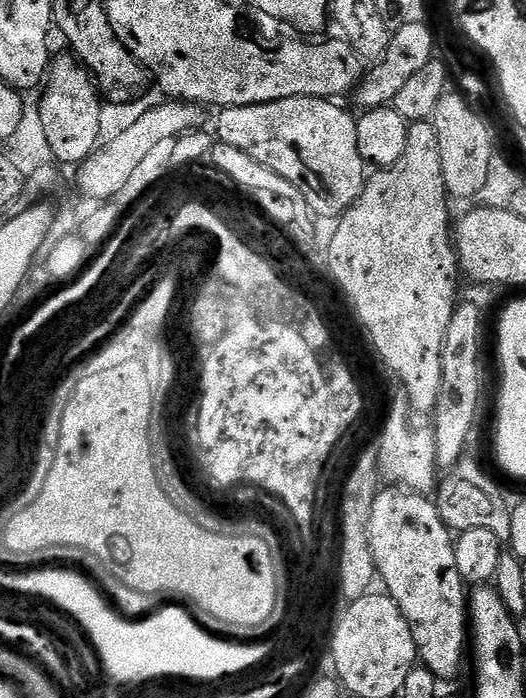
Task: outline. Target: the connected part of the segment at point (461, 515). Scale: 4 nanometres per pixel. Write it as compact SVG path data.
M469 458L461 459L439 481L438 491L434 496L434 503L445 524L449 526L475 526L482 530L490 530L494 538L498 538L501 546L510 545L509 509L504 509L504 500L499 496L500 488Z

